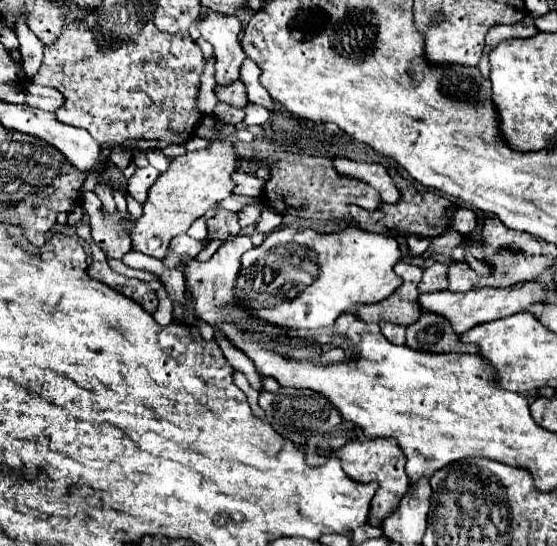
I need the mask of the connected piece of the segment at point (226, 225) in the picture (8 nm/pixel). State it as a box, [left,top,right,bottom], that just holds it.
[207,209,239,239]

